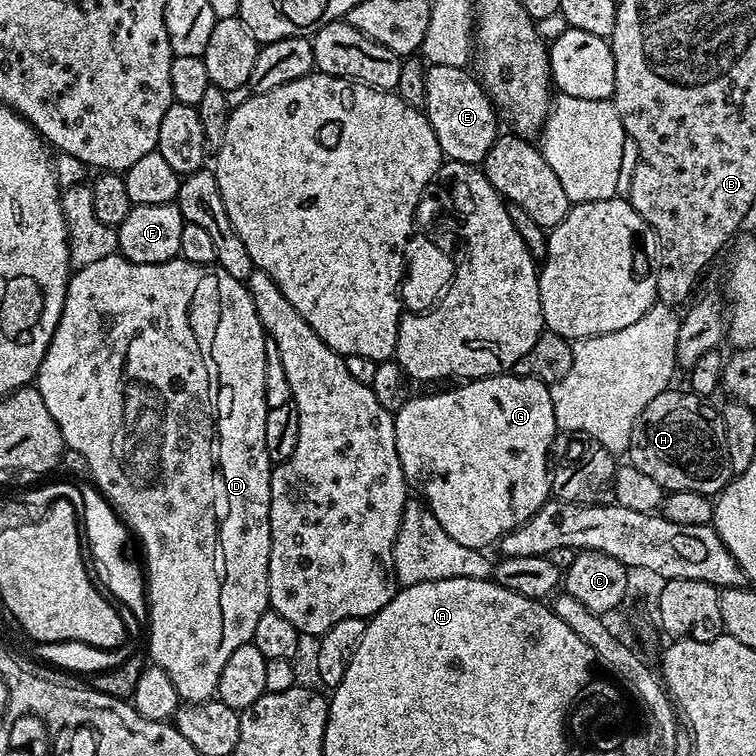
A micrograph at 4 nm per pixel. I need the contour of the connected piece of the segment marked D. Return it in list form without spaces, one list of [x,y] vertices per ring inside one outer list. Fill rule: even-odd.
[[[117,254],[101,258],[85,268],[75,269],[69,275],[64,309],[34,381],[34,387],[46,402],[46,410],[50,410],[50,418],[58,422],[65,445],[78,450],[78,454],[86,458],[91,483],[103,493],[120,519],[134,533],[135,539],[137,536],[144,543],[142,560],[146,565],[147,609],[150,617],[146,628],[147,655],[151,663],[170,674],[174,690],[180,695],[181,701],[189,704],[203,704],[216,696],[222,666],[226,666],[230,654],[234,654],[238,646],[251,641],[258,618],[262,618],[262,614],[270,608],[270,482],[274,465],[266,454],[266,414],[269,406],[266,402],[265,339],[264,327],[254,310],[247,287],[241,281],[230,278],[230,274],[216,264],[195,264],[183,258],[157,264],[139,264]]]

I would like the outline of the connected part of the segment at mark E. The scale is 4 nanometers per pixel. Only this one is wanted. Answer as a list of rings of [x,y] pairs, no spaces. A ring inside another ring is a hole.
[[[431,65],[424,74],[426,106],[423,111],[438,138],[441,153],[448,160],[480,166],[483,165],[486,154],[490,154],[490,146],[494,146],[498,135],[498,112],[492,97],[484,91],[484,85],[468,71],[467,67]]]

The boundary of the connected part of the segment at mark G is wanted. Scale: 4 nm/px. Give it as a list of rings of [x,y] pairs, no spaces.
[[[501,374],[498,376],[482,376],[469,379],[461,388],[452,388],[449,392],[436,392],[433,396],[413,395],[411,400],[402,406],[394,414],[396,421],[396,449],[400,465],[404,471],[404,479],[413,489],[416,488],[428,509],[442,522],[442,530],[454,538],[454,542],[462,542],[462,546],[487,549],[487,544],[495,545],[510,530],[522,526],[534,513],[550,499],[550,467],[548,468],[548,451],[552,448],[552,439],[558,436],[556,419],[554,418],[554,402],[552,401],[552,389],[543,384],[541,380],[535,380],[529,376],[517,376],[515,374]]]

